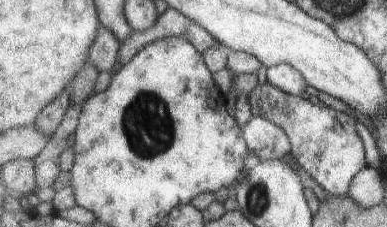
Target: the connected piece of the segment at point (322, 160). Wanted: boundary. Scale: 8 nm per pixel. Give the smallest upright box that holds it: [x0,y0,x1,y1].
[249,79,368,196]

